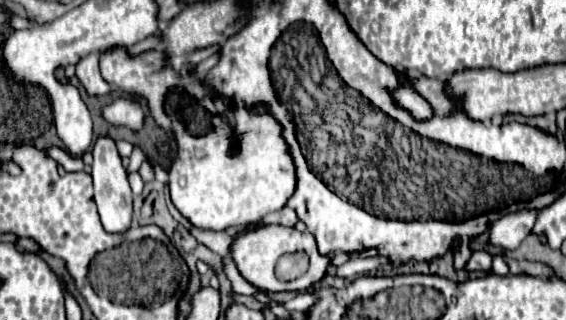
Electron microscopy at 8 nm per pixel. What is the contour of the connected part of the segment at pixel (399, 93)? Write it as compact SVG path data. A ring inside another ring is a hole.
M397 71L397 77L399 77L399 87L391 91L393 103L399 105L401 109L407 109L411 117L415 117L415 121L429 121L435 115L431 105L415 91L413 83L409 83L403 71Z

